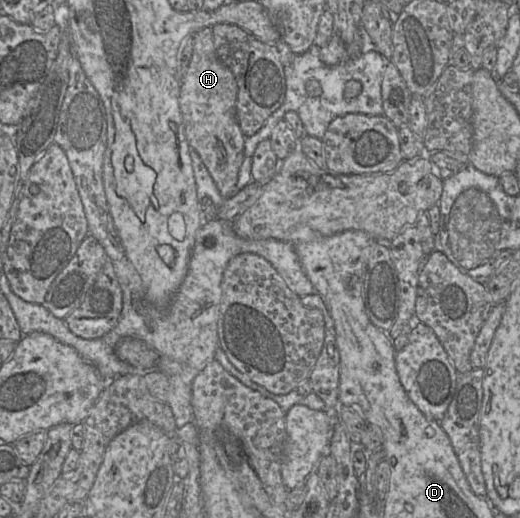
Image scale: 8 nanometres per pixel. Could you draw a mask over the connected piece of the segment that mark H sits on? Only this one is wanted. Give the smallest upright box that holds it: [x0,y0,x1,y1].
[179,27,245,198]

